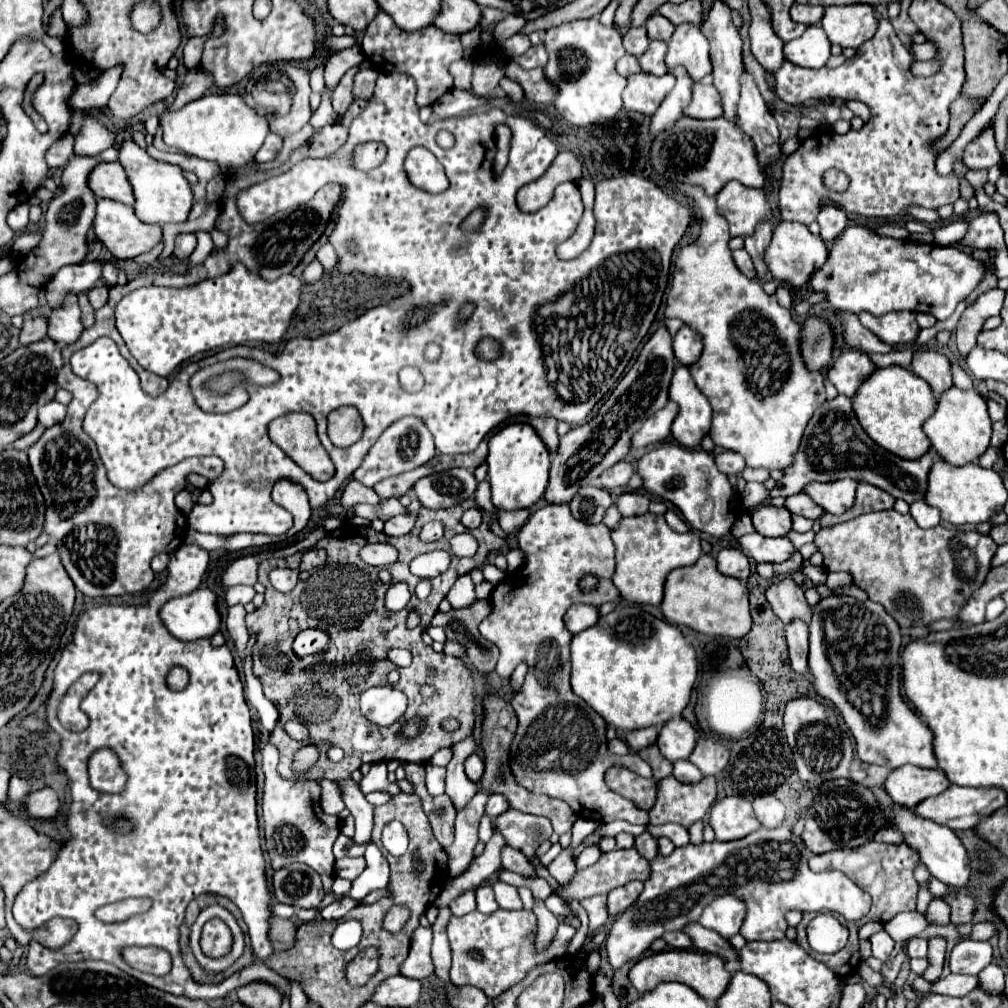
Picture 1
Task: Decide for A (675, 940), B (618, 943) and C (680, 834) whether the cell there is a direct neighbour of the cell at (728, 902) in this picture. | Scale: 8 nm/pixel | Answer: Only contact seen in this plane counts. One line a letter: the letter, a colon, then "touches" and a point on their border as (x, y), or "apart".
A: apart
B: touches (727, 894)
C: apart

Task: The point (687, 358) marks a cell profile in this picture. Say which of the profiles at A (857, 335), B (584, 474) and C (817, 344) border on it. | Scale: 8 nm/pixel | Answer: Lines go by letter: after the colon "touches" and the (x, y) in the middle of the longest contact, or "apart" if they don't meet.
A: apart
B: touches (673, 352)
C: apart

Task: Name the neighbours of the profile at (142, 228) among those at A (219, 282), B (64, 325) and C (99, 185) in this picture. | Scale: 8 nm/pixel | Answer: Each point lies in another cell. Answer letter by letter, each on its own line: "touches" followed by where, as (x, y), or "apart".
A: apart
B: apart
C: touches (115, 201)

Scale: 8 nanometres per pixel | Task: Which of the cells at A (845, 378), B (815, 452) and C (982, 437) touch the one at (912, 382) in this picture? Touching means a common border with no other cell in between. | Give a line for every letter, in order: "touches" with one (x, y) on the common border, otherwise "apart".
A: touches (862, 381)
B: touches (878, 443)
C: touches (925, 420)

